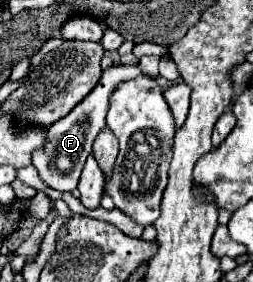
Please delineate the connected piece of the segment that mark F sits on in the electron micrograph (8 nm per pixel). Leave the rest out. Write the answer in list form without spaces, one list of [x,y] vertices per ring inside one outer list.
[[[137,63],[113,65],[113,67],[105,69],[101,75],[101,81],[93,89],[93,93],[89,93],[89,97],[85,97],[85,101],[81,101],[81,105],[77,105],[77,109],[73,109],[73,113],[69,113],[67,117],[63,117],[61,121],[53,123],[47,129],[45,145],[41,149],[35,149],[31,155],[31,163],[37,169],[39,177],[45,181],[45,185],[49,185],[51,189],[57,189],[57,191],[73,191],[77,187],[83,165],[85,165],[87,157],[91,155],[93,141],[95,141],[97,133],[105,127],[105,115],[109,109],[109,93],[121,81],[125,81],[129,77],[137,77],[137,75],[141,75],[141,69]]]

